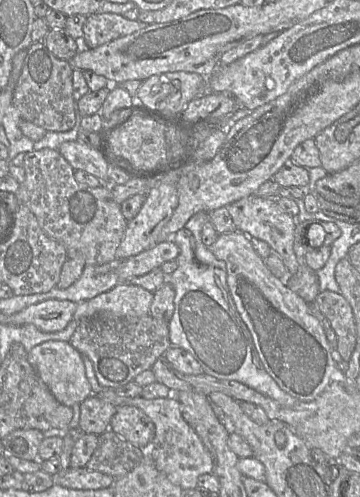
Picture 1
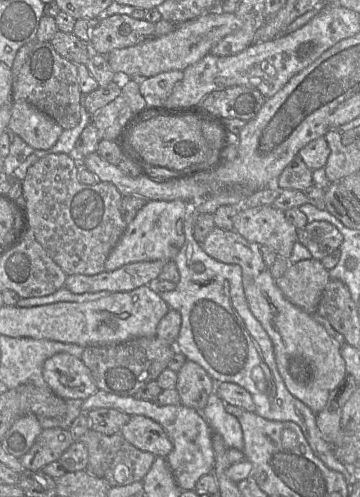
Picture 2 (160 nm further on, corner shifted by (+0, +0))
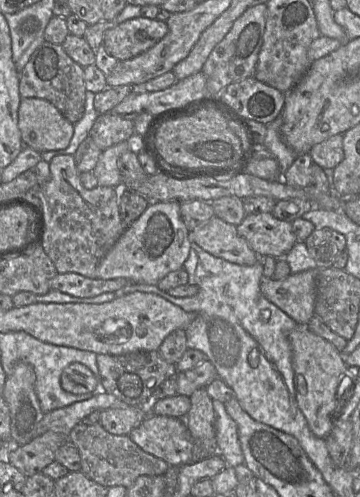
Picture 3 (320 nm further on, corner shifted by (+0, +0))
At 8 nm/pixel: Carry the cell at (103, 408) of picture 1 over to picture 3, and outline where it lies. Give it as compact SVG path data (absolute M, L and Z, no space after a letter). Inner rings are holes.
M140 407L108 408L100 412L99 424L113 435L127 435L147 417Z

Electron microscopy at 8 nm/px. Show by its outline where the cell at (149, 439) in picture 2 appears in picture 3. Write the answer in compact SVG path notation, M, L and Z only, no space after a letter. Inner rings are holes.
M147 415L129 437L143 451L170 466L181 467L194 461L195 443L185 419Z

